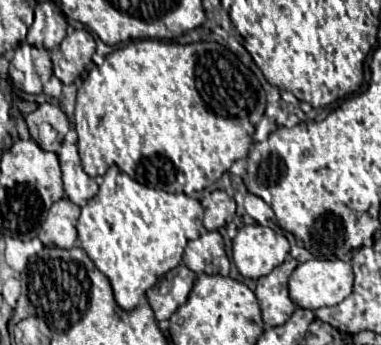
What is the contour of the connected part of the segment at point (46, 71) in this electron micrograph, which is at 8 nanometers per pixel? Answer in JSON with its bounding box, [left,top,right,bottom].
[20,42,53,92]

